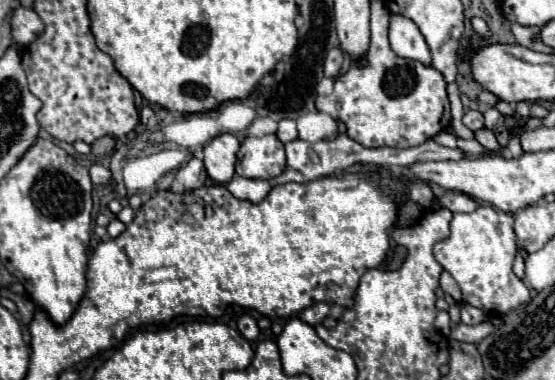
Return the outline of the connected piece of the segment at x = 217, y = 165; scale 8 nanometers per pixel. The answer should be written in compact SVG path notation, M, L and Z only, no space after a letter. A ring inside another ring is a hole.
M222 133L214 137L206 147L204 147L204 165L208 175L220 183L226 185L232 175L234 175L234 165L236 165L236 153L240 149L242 139L230 133Z

